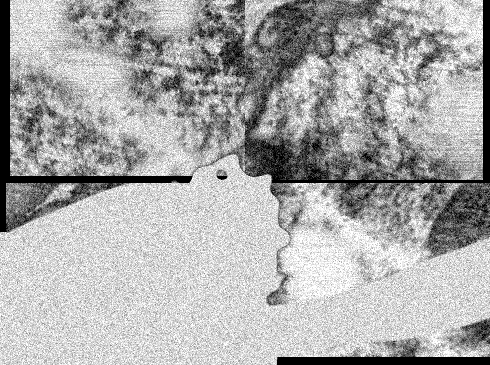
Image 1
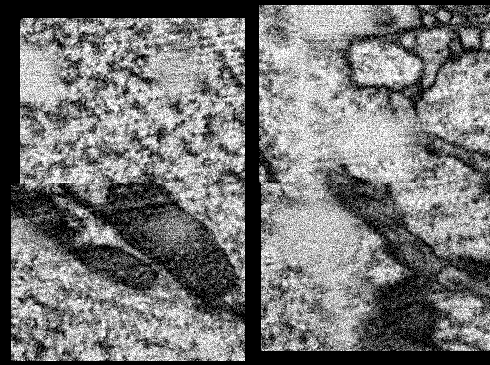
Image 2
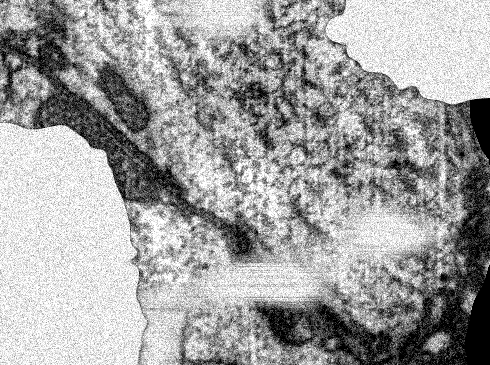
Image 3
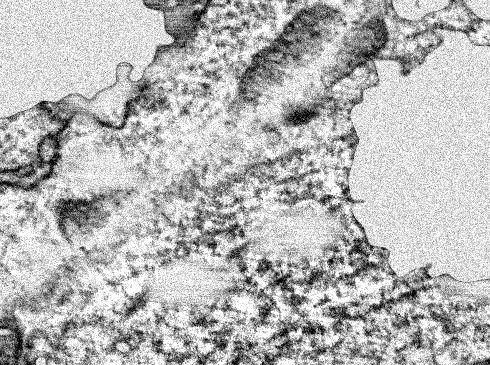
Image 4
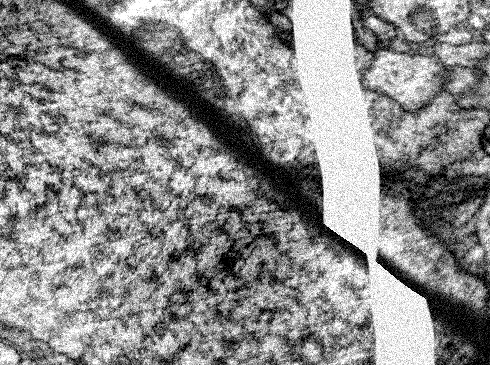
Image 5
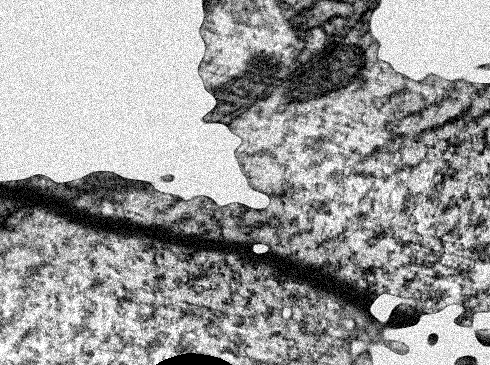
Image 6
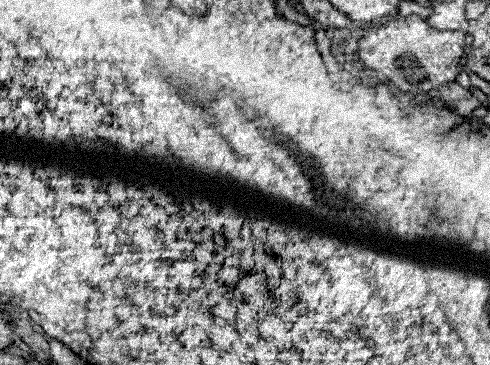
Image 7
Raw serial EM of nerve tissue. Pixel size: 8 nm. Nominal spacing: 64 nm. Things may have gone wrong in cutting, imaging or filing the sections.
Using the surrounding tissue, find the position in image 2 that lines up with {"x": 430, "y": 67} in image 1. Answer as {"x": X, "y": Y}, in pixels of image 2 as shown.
{"x": 224, "y": 74}

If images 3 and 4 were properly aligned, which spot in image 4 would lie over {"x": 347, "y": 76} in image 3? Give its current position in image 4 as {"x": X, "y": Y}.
{"x": 308, "y": 331}

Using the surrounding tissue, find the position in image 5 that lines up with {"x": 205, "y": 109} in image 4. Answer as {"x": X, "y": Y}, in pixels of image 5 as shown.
{"x": 268, "y": 109}

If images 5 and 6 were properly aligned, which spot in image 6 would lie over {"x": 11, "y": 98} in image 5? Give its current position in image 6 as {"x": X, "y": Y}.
{"x": 419, "y": 189}

